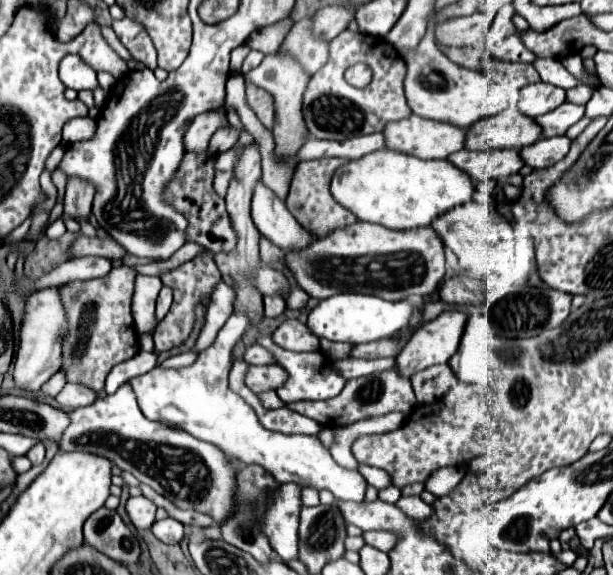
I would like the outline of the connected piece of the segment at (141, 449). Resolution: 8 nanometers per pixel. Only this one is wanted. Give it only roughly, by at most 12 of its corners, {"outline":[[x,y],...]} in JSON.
{"outline":[[129,384],[71,410],[63,452],[107,456],[219,526],[237,468],[147,420]]}

